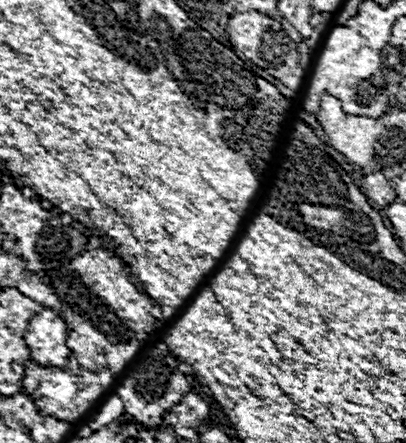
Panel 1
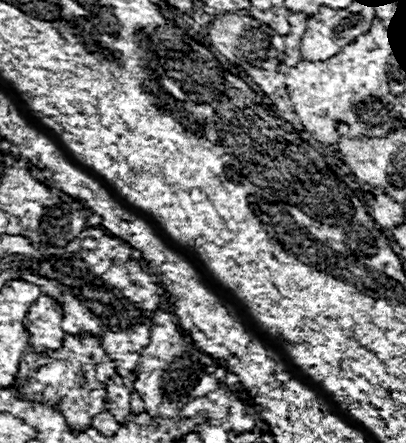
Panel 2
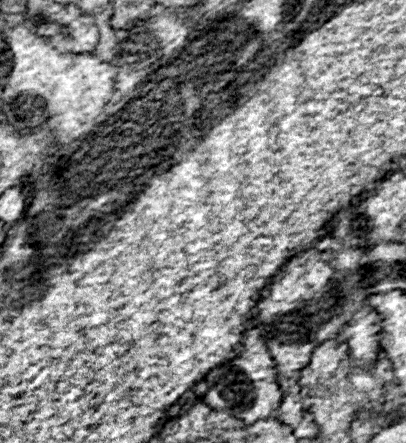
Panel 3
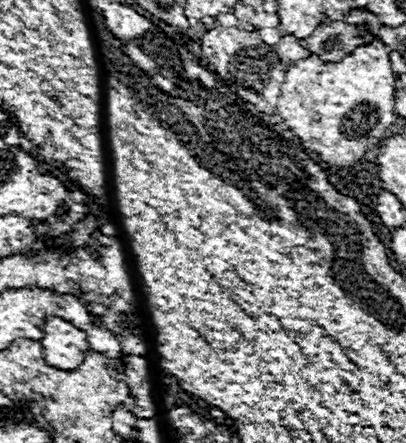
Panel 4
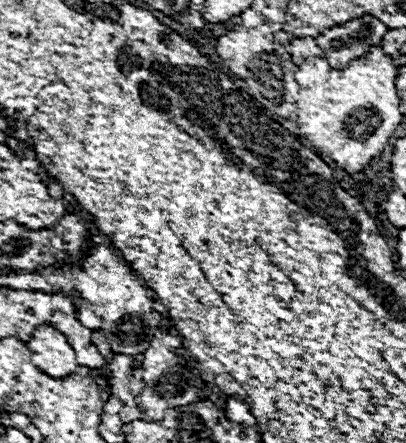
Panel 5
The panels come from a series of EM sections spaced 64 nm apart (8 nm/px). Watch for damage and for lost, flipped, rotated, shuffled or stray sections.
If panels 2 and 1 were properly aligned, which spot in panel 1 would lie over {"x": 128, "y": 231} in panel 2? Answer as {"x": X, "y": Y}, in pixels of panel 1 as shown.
{"x": 124, "y": 251}

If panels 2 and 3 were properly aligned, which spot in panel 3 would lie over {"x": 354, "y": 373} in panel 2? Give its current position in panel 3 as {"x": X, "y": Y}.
{"x": 39, "y": 361}

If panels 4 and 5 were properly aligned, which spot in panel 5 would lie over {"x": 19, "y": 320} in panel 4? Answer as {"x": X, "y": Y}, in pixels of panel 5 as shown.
{"x": 8, "y": 323}

